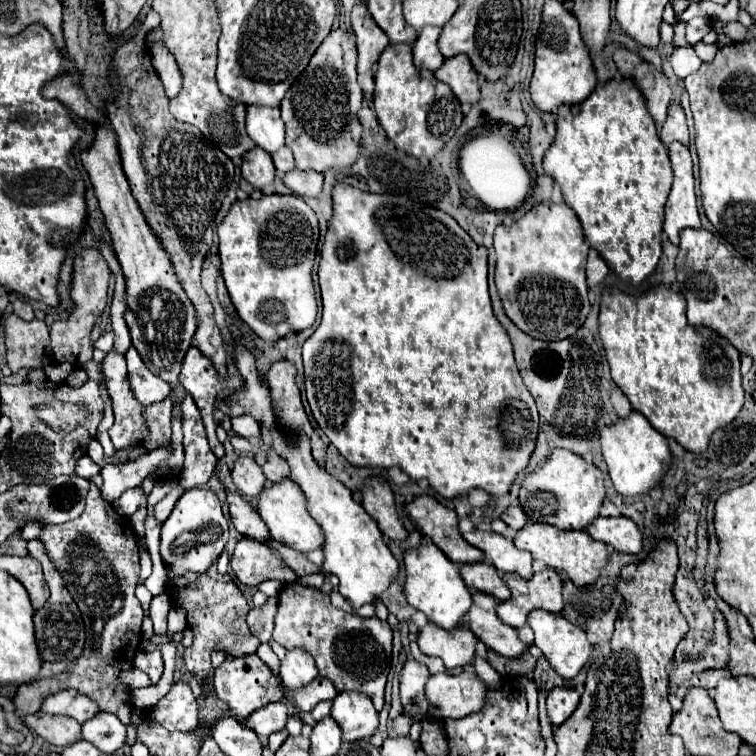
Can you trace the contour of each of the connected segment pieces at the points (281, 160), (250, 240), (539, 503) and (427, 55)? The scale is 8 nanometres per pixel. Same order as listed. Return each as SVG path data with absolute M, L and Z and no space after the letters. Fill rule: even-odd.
M283 146L281 150L277 150L277 154L273 154L273 164L275 164L279 176L283 176L285 172L293 170L295 168L295 160L293 160L291 150L287 146Z
M269 194L259 200L247 198L231 204L229 214L217 226L221 274L227 284L231 302L249 328L267 342L277 342L291 332L301 332L313 326L317 316L317 300L311 280L311 268L319 242L319 226L315 212L303 202L301 196Z
M553 450L545 462L541 462L521 484L519 504L529 522L547 522L561 530L585 530L589 522L599 516L601 502L605 498L603 474L595 464L587 464L571 450Z
M425 26L425 30L419 32L415 44L413 44L413 58L417 68L425 68L435 72L443 64L443 54L437 48L437 38L439 38L437 26Z

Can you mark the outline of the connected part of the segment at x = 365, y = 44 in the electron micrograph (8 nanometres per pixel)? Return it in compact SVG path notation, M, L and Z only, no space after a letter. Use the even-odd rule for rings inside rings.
M363 2L355 4L353 10L351 10L351 30L357 38L357 50L359 50L357 66L359 66L359 72L373 70L381 52L389 44L389 38L377 26L377 22L373 22L373 16L369 14L369 10Z

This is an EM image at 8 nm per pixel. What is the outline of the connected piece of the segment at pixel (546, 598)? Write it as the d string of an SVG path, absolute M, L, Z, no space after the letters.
M545 568L541 572L535 572L533 578L525 580L519 574L503 574L505 584L511 590L509 602L497 604L497 616L501 622L517 628L527 622L527 614L531 610L545 610L559 614L563 610L561 600L561 576Z

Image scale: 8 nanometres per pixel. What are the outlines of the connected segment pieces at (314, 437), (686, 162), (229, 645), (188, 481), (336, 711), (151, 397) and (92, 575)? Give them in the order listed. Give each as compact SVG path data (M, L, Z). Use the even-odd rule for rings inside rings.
M277 360L267 372L267 384L273 392L273 406L277 410L279 424L285 432L295 434L303 430L309 436L313 458L323 466L325 464L325 444L317 430L311 426L305 408L301 404L299 386L295 384L295 364L291 360Z
M681 142L669 144L669 158L673 164L673 186L665 204L663 230L673 244L679 244L679 232L683 228L701 228L697 212L697 196L693 188L693 162L689 148Z
M215 564L205 574L185 574L181 578L169 578L165 584L165 592L169 594L173 604L183 606L187 610L187 626L193 632L193 644L185 648L183 660L185 660L185 668L201 684L205 684L209 678L211 672L209 658L213 650L225 650L231 656L245 656L245 654L253 654L261 644L259 638L255 638L247 628L245 618L251 608L243 592L237 588L235 580L229 574L221 576Z
M187 394L183 398L184 463L179 484L189 488L204 486L214 473L217 458L209 446L201 414Z
M339 692L333 698L331 716L343 732L343 742L355 742L373 736L379 726L377 710L367 694L361 692Z
M131 346L125 354L127 358L127 378L129 378L129 386L133 390L133 396L143 404L149 406L153 402L165 400L171 392L169 384L161 378L157 378L155 374L151 374L145 364L141 362L141 356L137 354L137 350Z
M91 482L83 514L65 524L45 526L39 540L45 542L49 558L59 568L85 618L85 650L67 666L65 672L45 680L33 680L29 686L19 686L13 700L17 716L35 714L47 696L65 688L75 688L93 698L103 712L111 712L127 724L133 710L133 698L131 688L119 680L119 674L133 668L143 620L141 602L135 596L139 580L139 550L131 522L127 518L125 524L117 510L103 502L99 488Z

